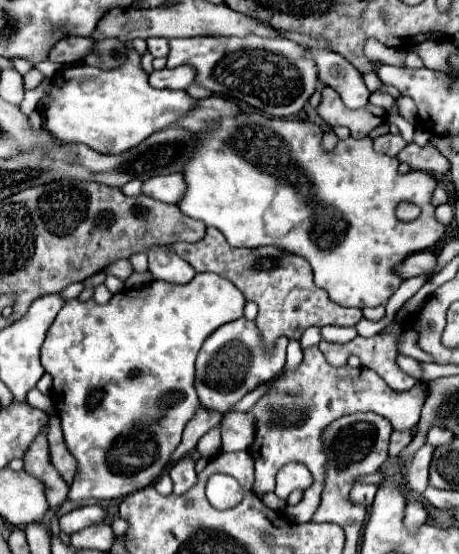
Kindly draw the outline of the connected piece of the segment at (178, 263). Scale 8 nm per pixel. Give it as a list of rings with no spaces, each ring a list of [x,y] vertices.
[[[165,245],[151,247],[147,255],[149,255],[149,271],[153,273],[155,279],[183,285],[195,277],[195,269]]]

